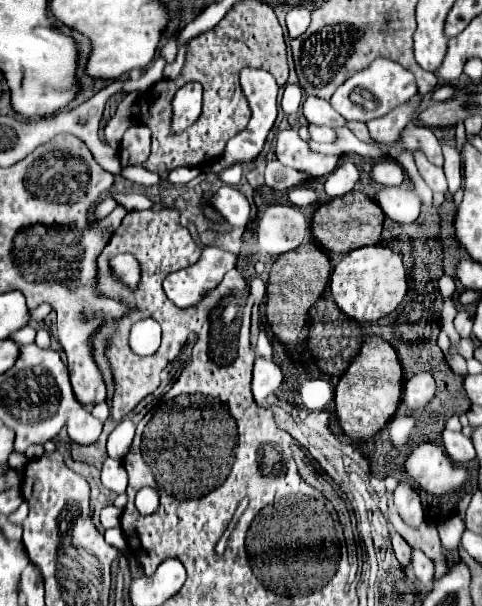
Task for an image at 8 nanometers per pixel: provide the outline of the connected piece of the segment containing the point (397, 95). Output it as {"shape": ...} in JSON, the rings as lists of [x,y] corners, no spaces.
{"shape":[[[379,58],[371,62],[371,66],[367,66],[365,70],[353,74],[347,82],[343,82],[331,96],[331,106],[335,106],[335,110],[347,120],[367,122],[389,114],[393,108],[401,104],[407,104],[415,94],[417,94],[415,76],[397,62],[389,58]]]}

